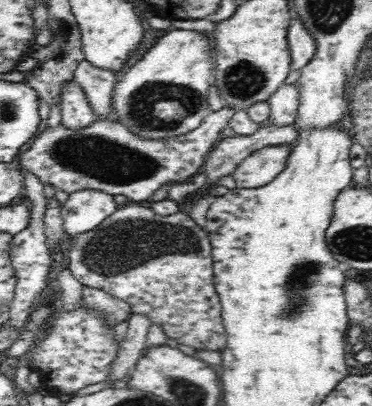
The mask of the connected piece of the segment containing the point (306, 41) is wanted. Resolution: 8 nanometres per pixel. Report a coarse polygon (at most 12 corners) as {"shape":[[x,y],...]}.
{"shape":[[292,21],[286,37],[290,69],[300,70],[316,53],[304,22]]}

